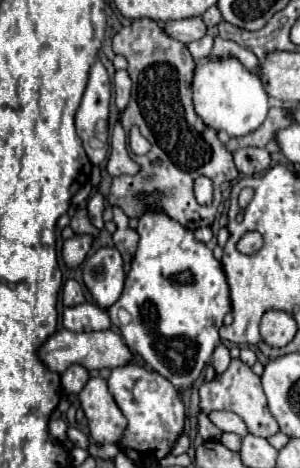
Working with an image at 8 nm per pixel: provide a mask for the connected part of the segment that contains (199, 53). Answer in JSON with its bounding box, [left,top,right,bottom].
[187,35,213,61]

